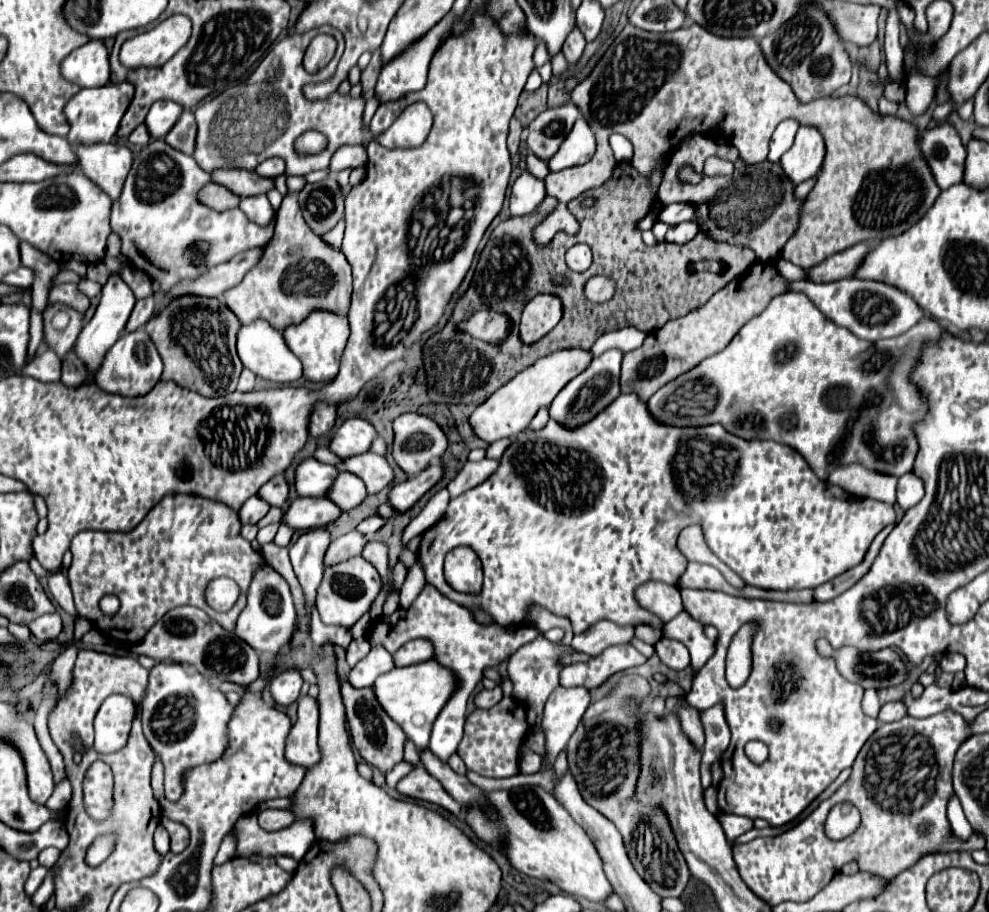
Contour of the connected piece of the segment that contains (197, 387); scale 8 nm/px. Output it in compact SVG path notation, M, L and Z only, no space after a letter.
M181 297L169 303L145 325L145 331L153 339L165 365L161 381L175 381L177 385L203 397L233 393L243 371L235 351L235 335L239 325L239 319L219 299Z

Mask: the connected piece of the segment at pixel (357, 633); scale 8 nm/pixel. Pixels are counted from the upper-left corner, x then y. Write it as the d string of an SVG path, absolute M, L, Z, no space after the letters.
M368 611L350 628L353 639L357 639L357 637L364 637L371 626L371 616Z

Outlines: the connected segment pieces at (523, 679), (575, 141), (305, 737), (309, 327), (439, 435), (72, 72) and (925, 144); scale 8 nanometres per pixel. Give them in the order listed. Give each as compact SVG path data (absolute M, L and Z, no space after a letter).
M543 635L525 643L521 649L517 649L517 653L513 653L513 657L509 659L509 679L513 681L513 697L521 699L527 703L527 715L529 715L529 723L533 729L539 729L541 717L543 717L543 707L545 701L549 697L549 693L559 685L559 673L561 673L561 665L559 665L559 657L563 653L573 651L571 647L559 647L551 641L547 641Z
M579 117L571 129L571 133L561 143L561 149L547 161L547 167L551 173L563 171L567 167L583 165L593 157L595 153L595 137L591 127L585 123L583 117Z
M301 695L299 703L299 719L291 727L285 747L285 757L293 765L301 765L303 769L311 769L321 761L321 751L317 745L317 725L319 725L319 705L313 697Z
M315 309L309 313L309 317L297 325L289 325L289 329L283 331L283 337L289 345L289 349L297 355L297 359L303 363L303 375L309 381L331 381L339 373L339 359L345 349L347 337L349 337L349 323L347 317L329 313L323 309Z
M405 413L393 421L393 449L395 463L407 473L421 473L433 457L441 457L447 449L447 437L441 427L417 413Z
M91 39L87 45L75 49L63 63L61 73L71 83L81 87L101 87L109 83L109 51L101 39Z
M945 121L933 129L927 129L919 145L941 189L949 189L951 185L963 181L963 165L965 165L967 153L951 121Z

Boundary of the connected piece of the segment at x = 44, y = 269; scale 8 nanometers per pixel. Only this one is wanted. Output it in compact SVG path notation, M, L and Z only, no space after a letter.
M21 243L21 261L33 271L33 307L31 307L31 341L29 347L37 349L43 341L43 319L41 313L47 305L47 297L53 285L53 279L61 271L61 265L55 259L45 257L45 253L35 251L29 243Z

